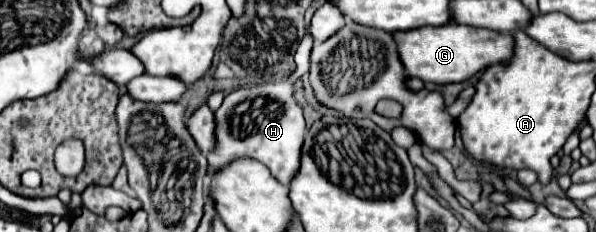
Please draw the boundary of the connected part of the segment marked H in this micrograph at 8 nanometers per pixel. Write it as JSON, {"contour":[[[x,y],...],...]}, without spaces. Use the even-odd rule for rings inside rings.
{"contour":[[[292,75],[284,83],[242,87],[226,95],[222,107],[216,111],[216,149],[208,155],[208,165],[220,171],[240,157],[250,157],[266,165],[282,185],[290,185],[300,169],[300,149],[306,133],[302,109],[292,99],[292,83],[296,79],[298,75]]]}

